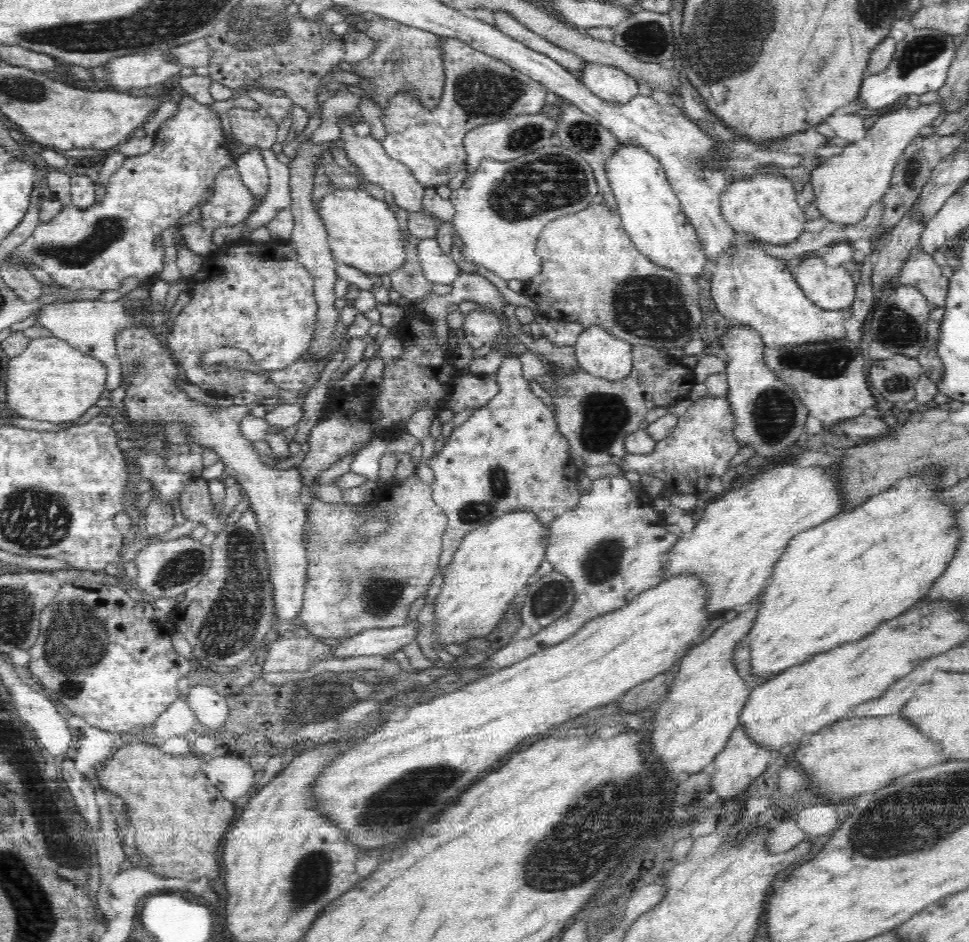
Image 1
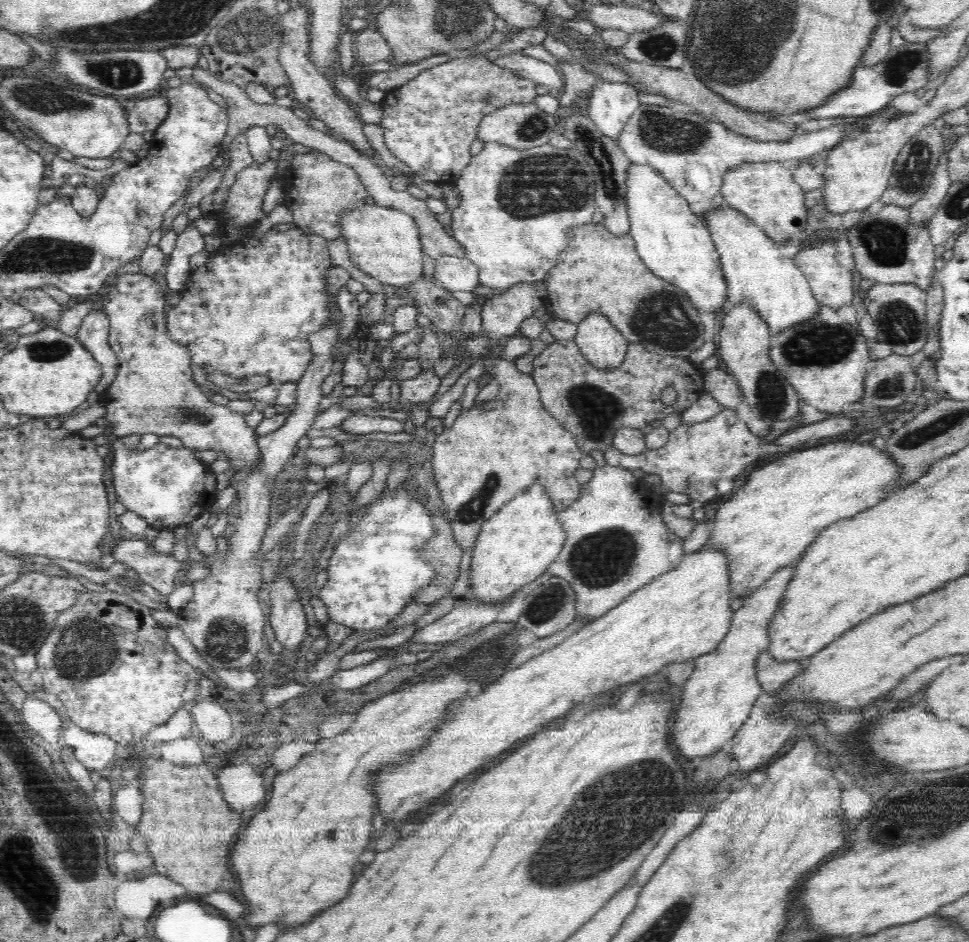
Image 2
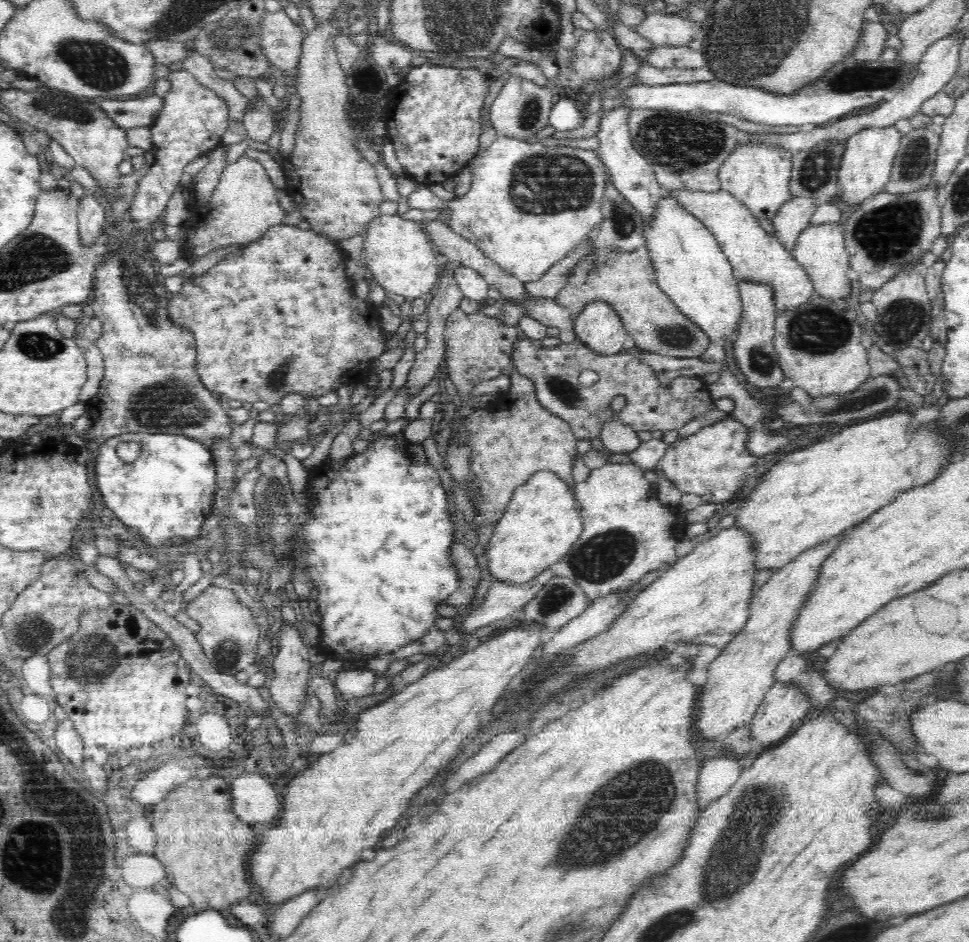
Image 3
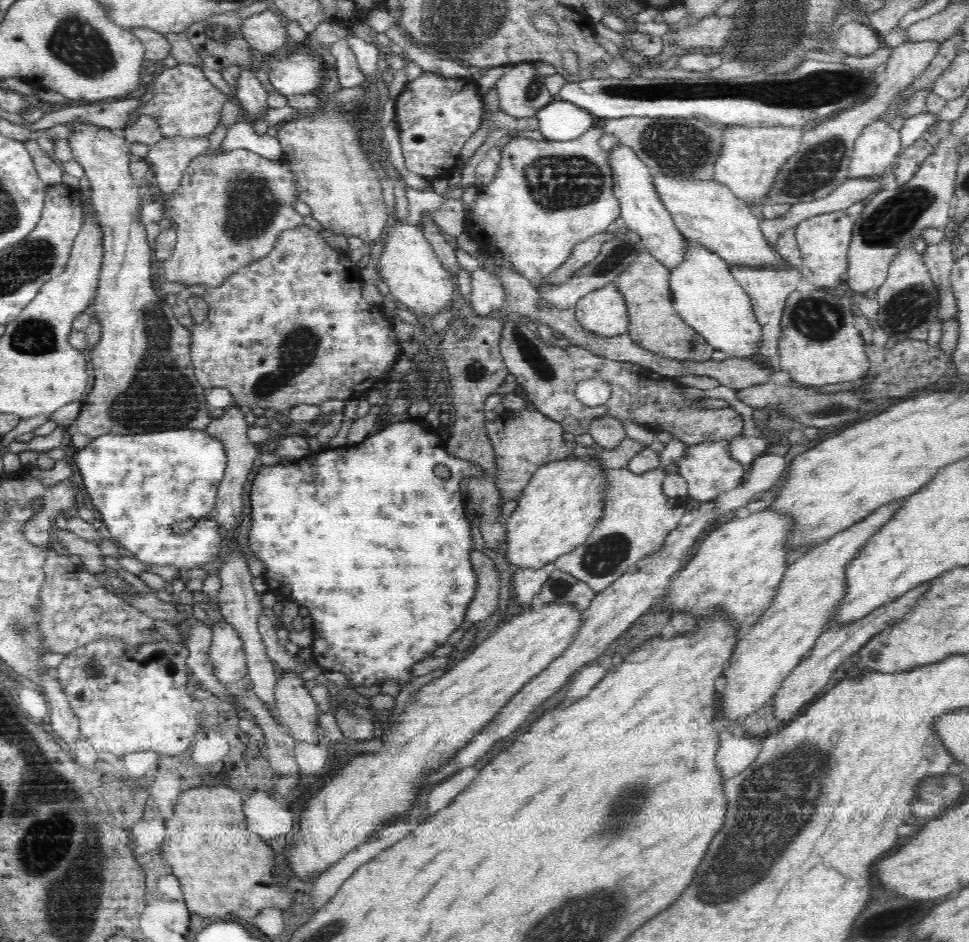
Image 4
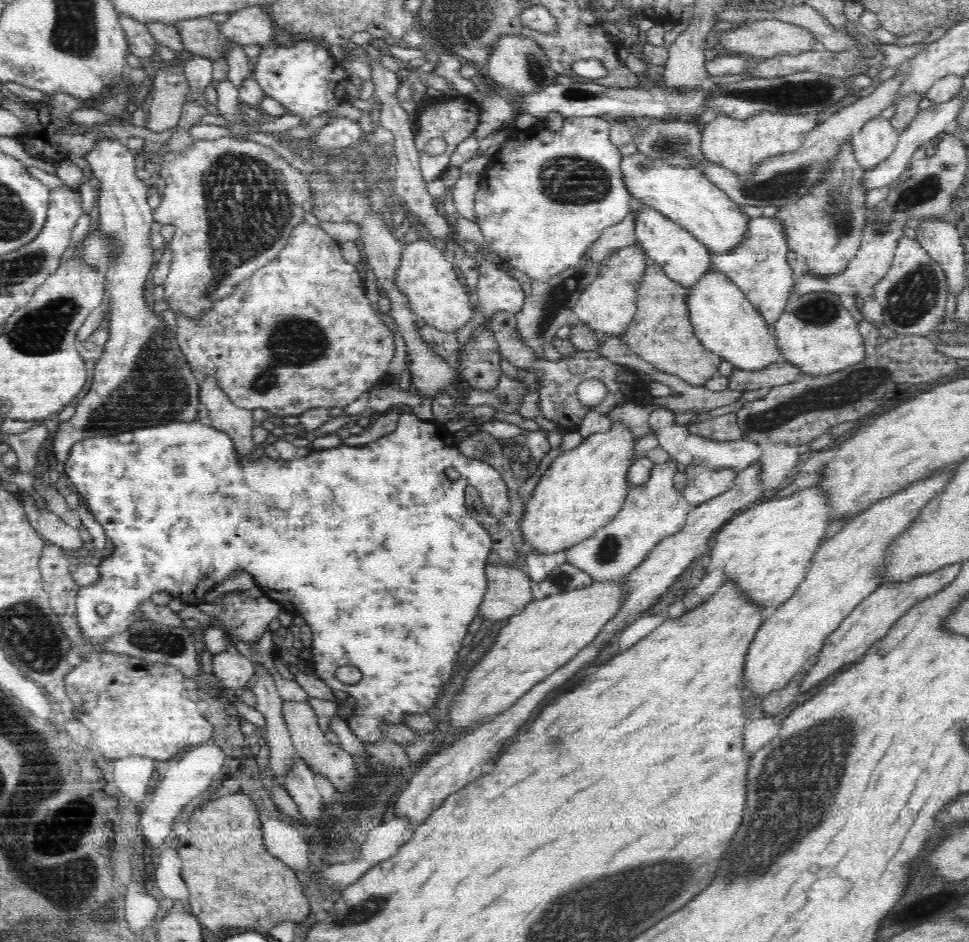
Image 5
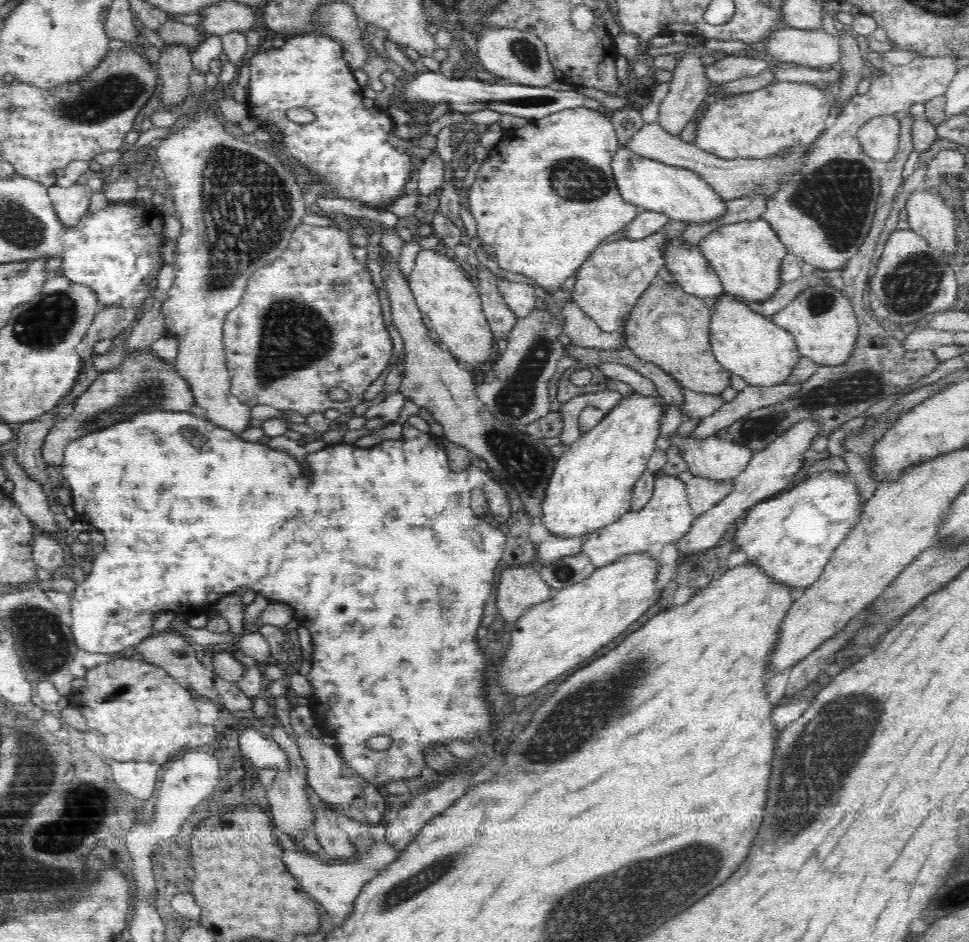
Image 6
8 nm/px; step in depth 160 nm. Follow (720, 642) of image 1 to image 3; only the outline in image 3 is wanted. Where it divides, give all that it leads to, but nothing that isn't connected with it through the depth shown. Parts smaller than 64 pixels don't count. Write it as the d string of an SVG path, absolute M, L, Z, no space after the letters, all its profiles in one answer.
M841 535L832 537L805 550L787 565L777 569L755 592L748 607L748 620L741 628L740 634L736 634L732 642L722 649L720 656L712 661L708 668L708 682L702 686L696 726L706 740L724 736L724 732L728 730L746 726L754 718L757 707L775 683L774 672L778 664L782 662L782 658L793 654L789 645L789 626L798 615L798 609L805 598L808 598L809 590L814 588L813 582L820 564L840 538Z

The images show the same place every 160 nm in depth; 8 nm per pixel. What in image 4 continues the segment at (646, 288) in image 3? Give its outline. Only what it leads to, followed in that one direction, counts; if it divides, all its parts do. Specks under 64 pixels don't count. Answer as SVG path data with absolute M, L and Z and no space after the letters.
M645 250L633 260L625 270L617 275L615 280L615 288L624 297L625 308L628 309L630 338L644 350L656 352L660 356L673 358L680 362L706 362L712 358L712 352L715 348L706 342L706 339L676 312L672 304L672 297L668 286L669 268L666 268L656 258L652 257Z

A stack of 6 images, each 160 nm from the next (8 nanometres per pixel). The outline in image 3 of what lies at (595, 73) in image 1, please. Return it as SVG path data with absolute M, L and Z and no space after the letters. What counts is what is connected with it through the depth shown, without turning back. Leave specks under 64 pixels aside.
M625 106L604 112L600 130L597 133L597 138L601 143L598 155L603 156L602 162L608 168L608 172L611 172L612 183L615 184L616 191L620 192L620 195L623 195L623 198L626 198L631 206L639 211L642 219L641 234L645 238L657 283L664 294L667 294L667 297L671 298L678 309L683 311L692 322L695 322L711 340L731 339L733 331L736 330L736 320L740 319L741 314L739 284L733 277L732 265L723 254L712 231L708 230L708 227L704 226L699 218L693 216L691 211L688 211L678 199L664 195L664 189L657 182L655 173L631 144L628 129L631 114L631 108L625 108Z

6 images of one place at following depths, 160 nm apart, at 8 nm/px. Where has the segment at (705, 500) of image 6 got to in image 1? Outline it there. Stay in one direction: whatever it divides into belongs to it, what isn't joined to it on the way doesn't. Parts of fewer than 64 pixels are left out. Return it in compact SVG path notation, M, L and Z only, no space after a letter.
M710 393L700 402L693 402L692 406L679 418L672 432L664 440L656 443L654 450L648 454L624 455L623 461L619 462L619 467L623 471L634 470L640 474L649 474L660 478L666 488L672 488L674 492L692 494L696 497L698 492L707 490L707 484L712 476L722 476L730 468L730 460L738 454L740 445L733 440L731 427L733 426L733 416L729 410L728 399L726 397L712 397Z

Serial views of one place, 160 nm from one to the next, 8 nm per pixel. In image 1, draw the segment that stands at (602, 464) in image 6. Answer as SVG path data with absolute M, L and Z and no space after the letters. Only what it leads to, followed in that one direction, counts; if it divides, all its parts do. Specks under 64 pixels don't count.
M522 510L514 511L506 514L506 516L495 518L494 521L489 522L487 525L475 528L472 532L466 534L464 538L462 538L462 542L460 542L457 551L453 554L453 559L445 572L442 592L440 592L440 596L436 598L436 624L438 624L438 628L436 628L436 640L442 642L442 644L446 644L446 642L454 642L454 640L470 638L470 632L472 632L474 636L486 636L488 633L492 632L492 630L500 624L502 614L506 615L509 612L508 608L510 608L510 602L512 602L518 592L521 592L523 587L528 584L528 581L534 576L534 572L536 572L540 564L544 562L547 555L546 545L544 545L544 541L542 541L544 534L546 534L546 527L544 527L544 524L538 521L536 516L533 516L532 512L525 512Z

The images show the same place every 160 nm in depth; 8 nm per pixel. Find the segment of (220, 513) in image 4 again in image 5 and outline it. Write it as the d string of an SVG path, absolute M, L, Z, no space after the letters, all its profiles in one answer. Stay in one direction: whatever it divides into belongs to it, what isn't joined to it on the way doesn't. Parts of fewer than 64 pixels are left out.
M208 376L199 378L199 402L208 409L210 426L220 430L232 439L233 448L239 460L250 457L256 443L253 441L253 414L251 410L236 406L221 386Z

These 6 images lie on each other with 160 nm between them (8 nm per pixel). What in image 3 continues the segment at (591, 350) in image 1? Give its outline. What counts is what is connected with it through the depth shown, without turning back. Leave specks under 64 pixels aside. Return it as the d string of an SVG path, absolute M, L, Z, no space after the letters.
M604 301L588 304L575 316L574 333L581 344L604 357L618 354L630 343L621 318Z

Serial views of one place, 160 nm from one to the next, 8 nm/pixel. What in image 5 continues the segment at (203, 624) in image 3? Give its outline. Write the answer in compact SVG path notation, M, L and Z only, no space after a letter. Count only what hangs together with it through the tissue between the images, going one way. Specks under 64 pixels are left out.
M225 632L231 647L224 653L212 656L213 676L218 678L224 688L244 690L248 680L254 676L254 664L238 653L231 642L231 636Z

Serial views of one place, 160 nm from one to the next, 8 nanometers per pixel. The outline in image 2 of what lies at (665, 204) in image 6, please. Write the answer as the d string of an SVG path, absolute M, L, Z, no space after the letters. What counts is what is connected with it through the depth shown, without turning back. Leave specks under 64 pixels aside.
M725 202L719 209L705 214L705 224L720 256L727 306L747 304L768 325L770 334L818 314L820 304L812 294L804 273L796 267L794 260L782 256L780 246L744 213L732 210Z

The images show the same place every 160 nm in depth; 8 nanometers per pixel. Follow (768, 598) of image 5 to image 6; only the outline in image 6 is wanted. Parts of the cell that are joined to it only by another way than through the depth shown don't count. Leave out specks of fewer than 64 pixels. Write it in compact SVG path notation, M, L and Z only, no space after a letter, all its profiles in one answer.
M827 469L810 471L801 476L791 490L752 506L744 524L738 528L736 544L746 553L747 564L760 568L774 585L794 586L788 588L791 590L798 586L807 588L819 578L832 550L836 550L840 538L844 538L844 534L848 534L849 528L856 523L856 514L860 515L864 505L853 479L849 480L844 475Z

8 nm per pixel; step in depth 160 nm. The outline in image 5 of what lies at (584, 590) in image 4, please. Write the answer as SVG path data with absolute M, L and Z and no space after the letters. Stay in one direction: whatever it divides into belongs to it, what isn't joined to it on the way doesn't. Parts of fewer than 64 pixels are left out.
M565 561L564 564L557 566L540 584L540 589L547 597L562 592L572 590L582 590L594 585L592 577L588 573L580 572L580 569L573 568L572 565Z

